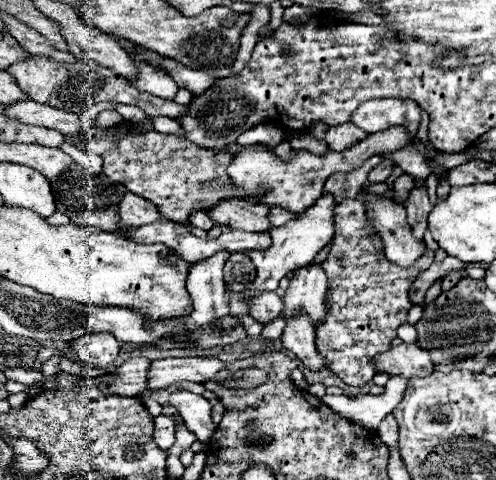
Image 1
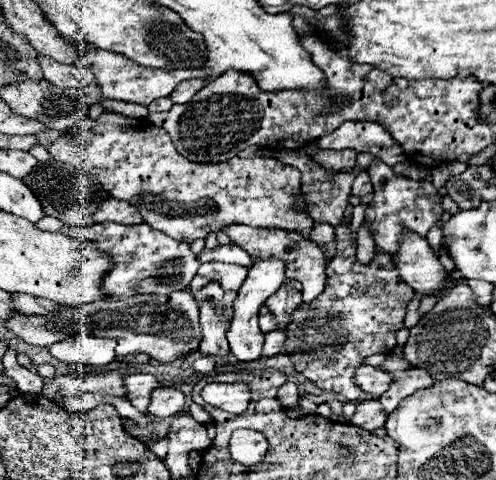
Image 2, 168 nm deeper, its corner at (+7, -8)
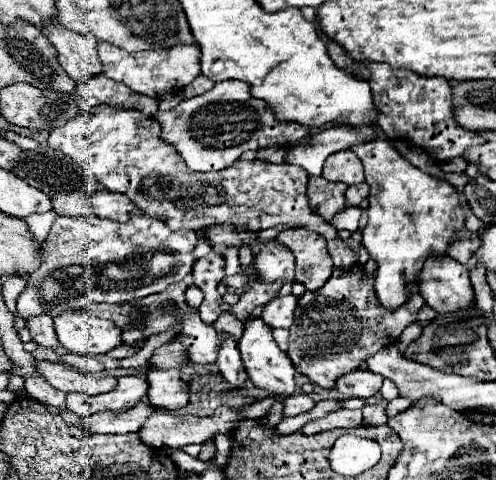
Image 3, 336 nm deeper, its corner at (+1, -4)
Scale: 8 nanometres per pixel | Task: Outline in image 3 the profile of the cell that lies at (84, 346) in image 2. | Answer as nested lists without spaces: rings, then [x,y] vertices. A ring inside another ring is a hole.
[[[69,310],[59,316],[55,316],[55,332],[59,336],[59,342],[63,348],[75,354],[87,354],[87,356],[101,356],[109,350],[121,346],[121,328],[111,324],[111,320],[101,320],[93,316],[89,310]]]

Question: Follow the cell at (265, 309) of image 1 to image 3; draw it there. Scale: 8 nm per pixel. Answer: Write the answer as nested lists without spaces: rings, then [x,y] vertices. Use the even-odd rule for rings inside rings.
[[[277,296],[263,306],[261,320],[271,328],[289,328],[293,324],[293,310],[297,304],[297,296]]]

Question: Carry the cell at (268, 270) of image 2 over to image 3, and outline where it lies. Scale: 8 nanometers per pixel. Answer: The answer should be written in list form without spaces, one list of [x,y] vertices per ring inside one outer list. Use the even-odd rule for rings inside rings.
[[[247,320],[245,322],[245,332],[243,338],[239,340],[239,352],[243,358],[243,366],[247,370],[249,380],[257,386],[263,388],[269,396],[293,396],[297,390],[295,384],[295,366],[291,364],[291,358],[279,350],[279,346],[275,344],[273,336],[271,336],[271,328],[267,328],[267,324],[263,324],[263,320]]]

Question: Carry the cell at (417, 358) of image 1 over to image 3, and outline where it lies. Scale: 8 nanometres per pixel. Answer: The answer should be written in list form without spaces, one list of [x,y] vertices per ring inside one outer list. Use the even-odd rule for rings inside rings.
[[[353,370],[337,378],[335,388],[343,398],[371,398],[381,390],[383,376],[373,374],[371,370]]]

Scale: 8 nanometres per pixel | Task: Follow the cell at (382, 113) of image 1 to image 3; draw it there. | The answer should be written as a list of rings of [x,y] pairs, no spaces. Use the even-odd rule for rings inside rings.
[[[339,126],[339,128],[327,128],[321,130],[319,134],[307,136],[305,140],[297,140],[287,148],[285,162],[295,164],[307,170],[311,176],[321,176],[323,162],[327,156],[347,150],[355,144],[367,142],[375,136],[373,128],[363,126],[363,128],[351,128],[351,126]]]

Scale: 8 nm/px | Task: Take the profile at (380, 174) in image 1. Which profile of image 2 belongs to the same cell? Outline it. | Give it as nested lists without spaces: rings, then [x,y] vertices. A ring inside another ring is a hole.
[[[361,170],[359,174],[357,174],[357,178],[355,178],[355,182],[353,182],[353,194],[357,194],[357,196],[367,196],[367,194],[371,194],[373,192],[373,184],[371,184],[371,178],[369,178],[369,174],[365,172],[365,170]]]

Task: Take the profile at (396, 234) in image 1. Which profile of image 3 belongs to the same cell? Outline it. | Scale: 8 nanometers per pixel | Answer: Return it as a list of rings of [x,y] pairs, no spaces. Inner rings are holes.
[[[449,256],[427,260],[419,278],[419,294],[439,314],[473,308],[475,302],[467,268]]]

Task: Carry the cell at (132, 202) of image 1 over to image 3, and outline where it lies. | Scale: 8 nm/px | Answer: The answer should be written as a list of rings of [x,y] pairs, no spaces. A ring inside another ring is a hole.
[[[97,190],[89,196],[89,202],[93,206],[95,216],[99,216],[99,218],[125,222],[133,216],[143,216],[143,210],[135,208],[135,204],[131,204],[131,200],[127,200],[127,196],[123,196],[119,192]]]

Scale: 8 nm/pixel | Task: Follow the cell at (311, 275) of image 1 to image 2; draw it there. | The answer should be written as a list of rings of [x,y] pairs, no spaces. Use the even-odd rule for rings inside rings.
[[[229,224],[229,226],[223,226],[221,232],[225,232],[233,244],[241,246],[245,252],[249,252],[257,260],[261,260],[269,254],[277,256],[279,260],[285,260],[285,264],[287,264],[285,274],[287,274],[287,278],[295,278],[297,282],[301,282],[301,286],[303,286],[301,294],[303,294],[305,304],[309,304],[311,300],[315,300],[323,292],[325,280],[327,280],[325,254],[319,244],[305,240],[299,232],[287,232],[281,228],[249,228],[245,224]]]

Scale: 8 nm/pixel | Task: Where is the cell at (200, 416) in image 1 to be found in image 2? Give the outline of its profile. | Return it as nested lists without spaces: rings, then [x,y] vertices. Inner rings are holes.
[[[161,386],[157,392],[153,392],[153,400],[149,404],[149,414],[155,418],[169,418],[185,412],[185,396],[183,392],[171,388],[171,386]]]

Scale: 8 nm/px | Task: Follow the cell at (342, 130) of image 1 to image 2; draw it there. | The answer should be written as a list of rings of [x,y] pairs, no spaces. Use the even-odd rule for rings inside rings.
[[[349,148],[347,150],[321,150],[315,154],[313,160],[325,168],[339,172],[339,170],[351,170],[355,166],[355,156],[357,152]]]

